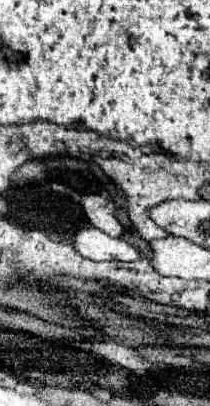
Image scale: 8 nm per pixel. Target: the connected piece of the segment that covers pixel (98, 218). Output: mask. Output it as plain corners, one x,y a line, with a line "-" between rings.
85,194
81,204
83,204
87,220
95,228
107,232
113,238
121,238
123,236
123,226
115,218
115,210
117,208
115,208
115,204
111,200
107,200
107,198
99,196
99,194

